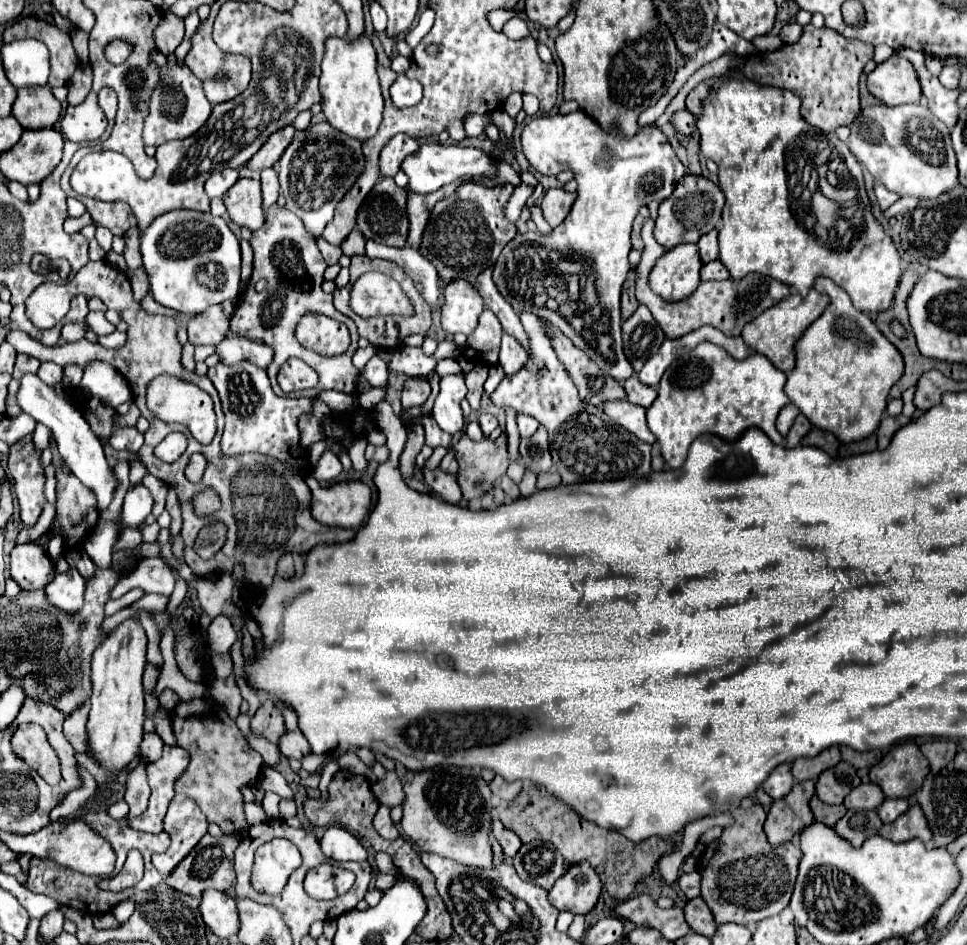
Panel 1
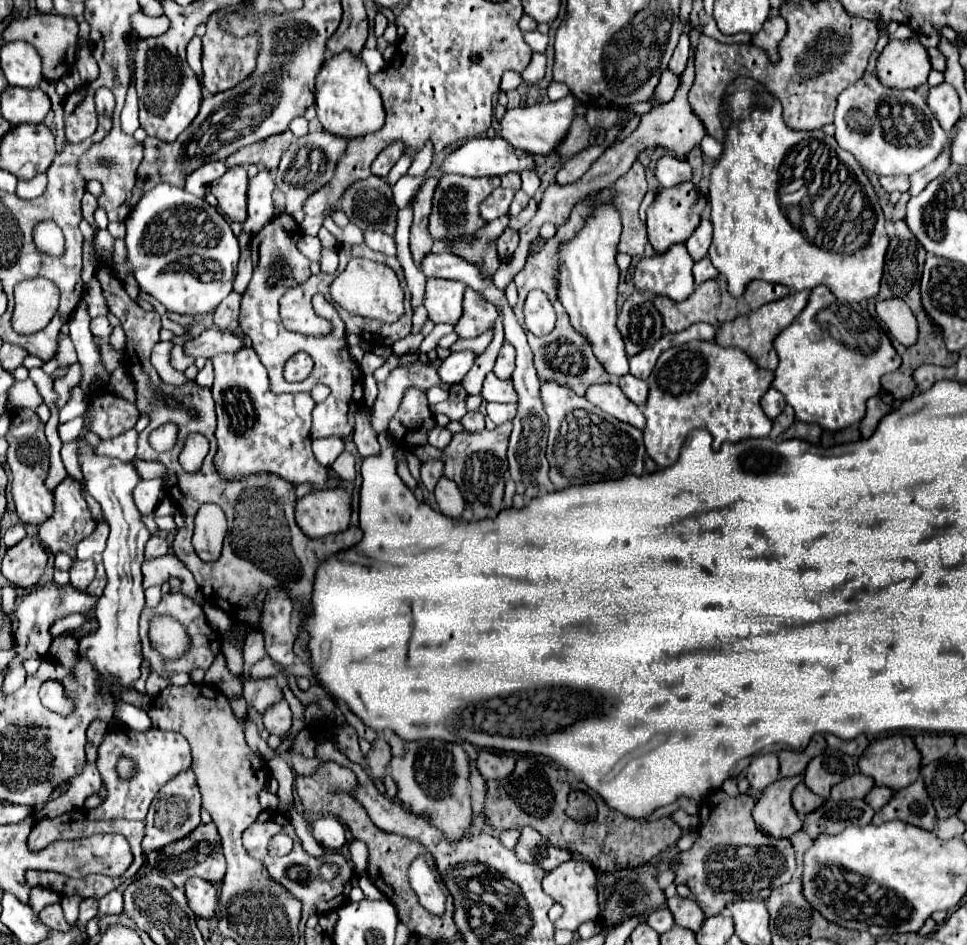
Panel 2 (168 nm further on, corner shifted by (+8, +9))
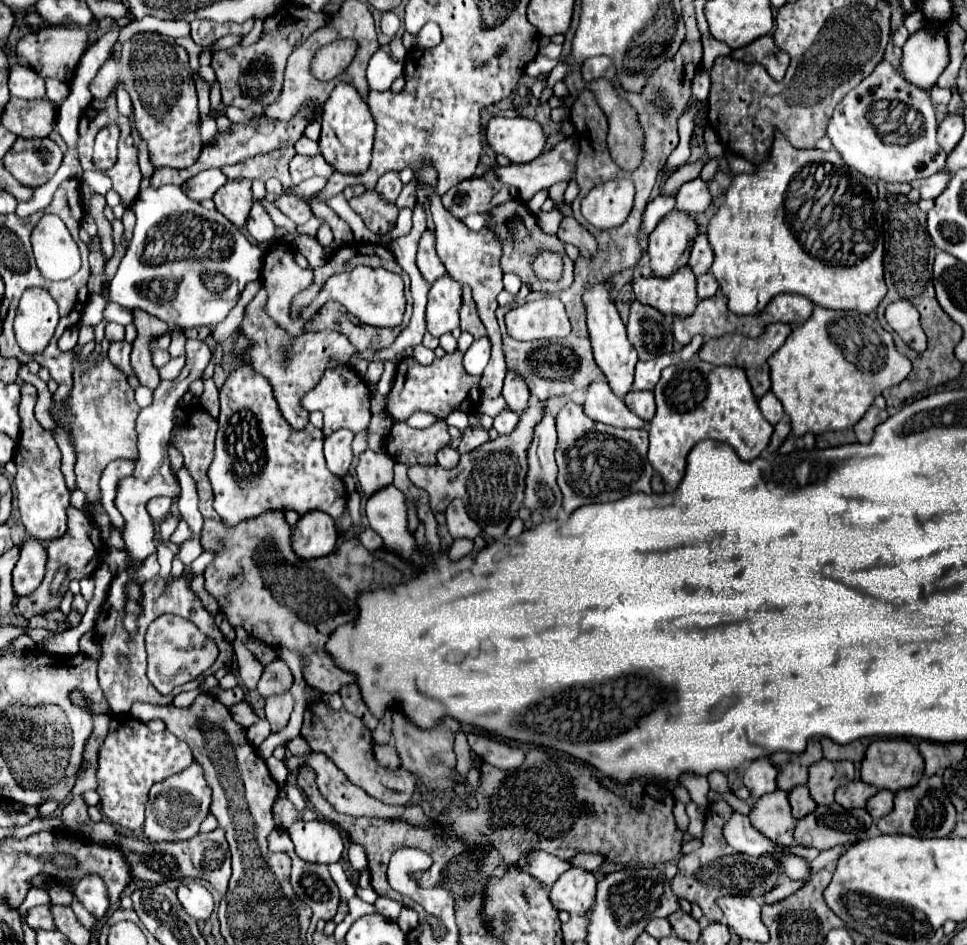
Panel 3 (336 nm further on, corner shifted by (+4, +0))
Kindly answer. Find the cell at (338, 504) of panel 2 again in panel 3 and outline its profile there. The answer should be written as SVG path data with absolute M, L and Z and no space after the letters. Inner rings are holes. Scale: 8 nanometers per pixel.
M311 511L301 515L291 527L291 545L301 559L317 559L329 555L337 541L337 523L327 513Z

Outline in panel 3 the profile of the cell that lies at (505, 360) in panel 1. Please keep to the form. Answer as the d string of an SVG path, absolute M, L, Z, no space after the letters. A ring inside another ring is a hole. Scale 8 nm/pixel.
M507 373L505 385L503 385L503 399L507 403L507 409L521 415L527 409L529 403L529 389L523 383L523 379L517 373Z

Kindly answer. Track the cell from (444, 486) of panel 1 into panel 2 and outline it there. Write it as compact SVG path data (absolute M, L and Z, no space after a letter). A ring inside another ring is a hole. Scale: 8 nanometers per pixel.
M447 476L439 478L433 494L435 494L435 500L443 514L447 514L451 518L459 518L461 512L465 510L465 500L463 500L459 488Z

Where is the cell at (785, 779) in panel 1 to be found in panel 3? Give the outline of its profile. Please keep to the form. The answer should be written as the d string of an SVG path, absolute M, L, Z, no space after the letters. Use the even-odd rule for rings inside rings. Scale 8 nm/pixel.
M763 757L763 759L755 759L755 763L747 767L743 775L743 783L751 791L753 797L761 797L777 789L775 777L777 777L777 769L767 757Z

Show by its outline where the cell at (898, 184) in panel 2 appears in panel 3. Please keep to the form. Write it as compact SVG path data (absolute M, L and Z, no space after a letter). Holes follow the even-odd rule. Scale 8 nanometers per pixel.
M941 171L941 173L935 173L935 175L927 177L927 179L917 179L911 185L921 191L921 199L934 200L937 199L937 193L941 193L941 189L947 187L949 179L951 179L951 175Z

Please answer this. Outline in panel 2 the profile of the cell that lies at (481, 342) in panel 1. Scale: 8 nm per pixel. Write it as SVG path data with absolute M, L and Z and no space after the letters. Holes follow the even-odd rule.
M467 288L463 298L463 316L455 324L455 332L459 338L477 338L483 332L491 330L497 318L497 308L491 302L487 302L481 294Z

